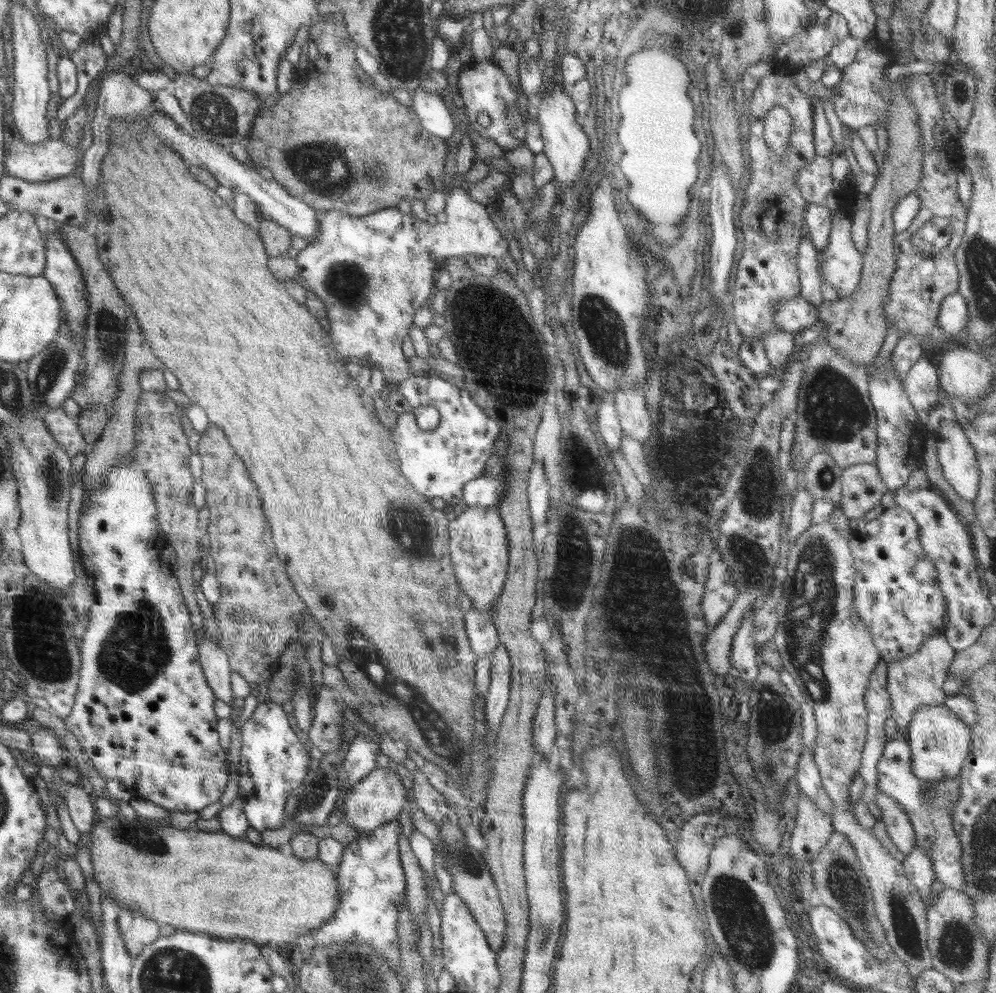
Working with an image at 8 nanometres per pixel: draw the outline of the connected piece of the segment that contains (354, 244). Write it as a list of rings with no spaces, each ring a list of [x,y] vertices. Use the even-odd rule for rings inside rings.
[[[455,187],[446,197],[444,211],[446,223],[432,226],[411,213],[403,214],[398,207],[388,207],[366,216],[348,216],[333,210],[321,213],[315,237],[297,254],[295,263],[299,274],[312,292],[324,303],[330,323],[329,337],[334,348],[346,360],[359,358],[374,362],[380,367],[386,381],[396,385],[410,377],[409,362],[405,359],[402,344],[413,325],[414,312],[429,306],[434,295],[434,271],[446,264],[448,257],[467,254],[494,256],[500,260],[510,254],[508,243],[494,223],[490,221],[486,206],[472,200],[468,187]]]

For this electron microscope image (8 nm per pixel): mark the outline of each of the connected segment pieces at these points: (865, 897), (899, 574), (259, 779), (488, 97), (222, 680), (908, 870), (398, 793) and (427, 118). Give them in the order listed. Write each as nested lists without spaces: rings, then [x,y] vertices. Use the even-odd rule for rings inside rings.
[[[834,832],[824,849],[818,852],[818,856],[811,862],[813,884],[822,904],[845,920],[877,959],[885,961],[890,953],[894,953],[893,948],[887,941],[883,924],[880,924],[876,917],[868,881],[862,873],[862,866],[848,838],[844,834]]]
[[[894,505],[877,518],[862,521],[849,541],[856,571],[855,609],[885,663],[912,656],[932,634],[944,633],[946,627],[947,602],[919,535],[910,511]]]
[[[270,701],[258,704],[256,710],[241,727],[241,758],[239,759],[239,801],[242,803],[244,814],[249,826],[256,831],[281,828],[286,824],[284,805],[294,788],[298,788],[309,771],[310,753],[308,747],[300,743],[300,739],[292,730],[292,726],[282,709],[282,705]]]
[[[471,61],[460,71],[459,91],[463,98],[468,120],[476,134],[482,138],[492,138],[504,151],[514,150],[525,142],[525,120],[516,105],[515,87],[511,85],[504,71],[492,61]],[[478,114],[488,115],[490,125],[481,127]]]
[[[203,636],[197,640],[199,661],[206,677],[208,686],[213,690],[217,699],[223,700],[231,705],[235,696],[240,692],[230,681],[232,672],[226,653],[214,642]]]
[[[915,845],[914,850],[906,856],[903,862],[904,876],[916,885],[924,904],[927,907],[933,905],[931,886],[937,882],[936,874],[932,868],[932,860],[926,856],[926,852]]]
[[[376,767],[368,776],[350,787],[344,800],[342,821],[357,831],[374,831],[399,817],[400,810],[406,807],[406,789],[396,771]]]
[[[418,87],[412,92],[411,99],[412,110],[432,136],[446,140],[454,134],[454,114],[449,110],[449,103],[443,94]]]

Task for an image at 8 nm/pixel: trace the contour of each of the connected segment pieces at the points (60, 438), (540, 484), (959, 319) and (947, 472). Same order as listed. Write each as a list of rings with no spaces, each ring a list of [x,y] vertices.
[[[61,408],[50,409],[44,417],[44,423],[50,435],[56,438],[56,443],[67,452],[68,456],[74,458],[77,454],[84,453],[87,442],[80,432],[78,419],[68,416]]]
[[[533,463],[529,468],[527,497],[529,498],[530,522],[533,528],[545,522],[549,504],[549,482],[544,466]]]
[[[958,292],[943,298],[937,316],[945,338],[956,337],[958,332],[968,324],[968,307],[964,297]]]
[[[945,421],[935,432],[938,462],[944,478],[966,501],[974,501],[979,489],[979,464],[975,448],[960,426]]]

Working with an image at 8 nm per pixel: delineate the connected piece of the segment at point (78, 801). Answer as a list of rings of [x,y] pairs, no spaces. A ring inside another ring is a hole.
[[[79,785],[68,787],[64,799],[72,822],[78,831],[87,837],[91,833],[93,822],[98,817],[93,806],[93,796],[88,796]]]

